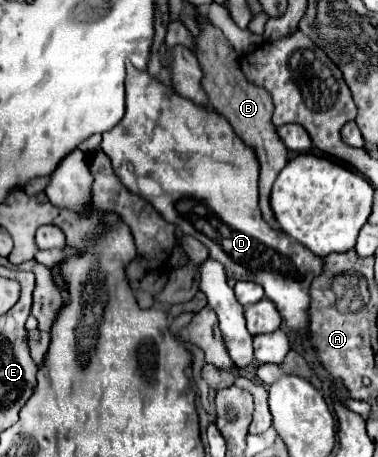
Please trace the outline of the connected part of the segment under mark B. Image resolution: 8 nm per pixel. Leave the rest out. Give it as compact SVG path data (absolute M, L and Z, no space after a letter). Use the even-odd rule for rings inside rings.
M206 19L202 23L202 35L196 39L196 57L202 65L202 71L204 71L202 85L210 97L214 111L230 121L230 125L234 127L234 131L238 133L238 137L242 137L242 141L246 145L256 149L256 155L260 159L260 209L262 209L262 215L266 217L266 221L274 229L280 229L276 225L274 213L270 209L270 189L272 189L272 181L278 177L278 173L288 163L288 159L286 159L286 147L278 139L276 127L270 121L272 109L274 109L270 103L270 95L262 87L254 87L246 81L244 73L240 71L236 51L226 41L222 31L212 27Z

